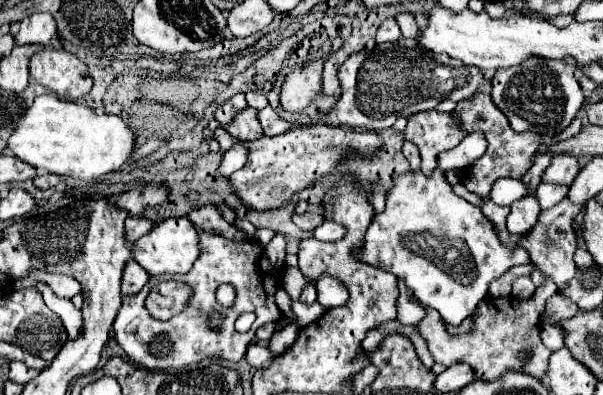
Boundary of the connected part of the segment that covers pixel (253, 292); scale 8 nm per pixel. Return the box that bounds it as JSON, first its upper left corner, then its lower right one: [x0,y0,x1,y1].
[114,231,282,369]

